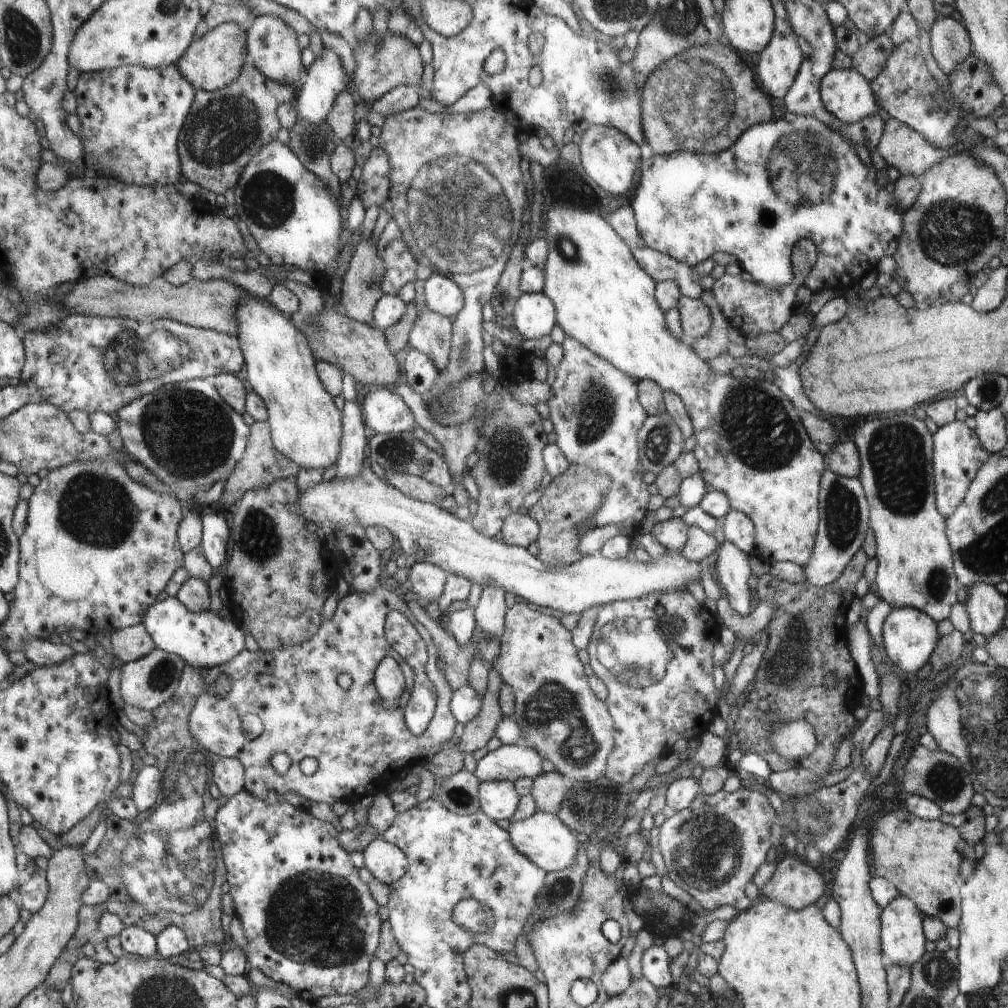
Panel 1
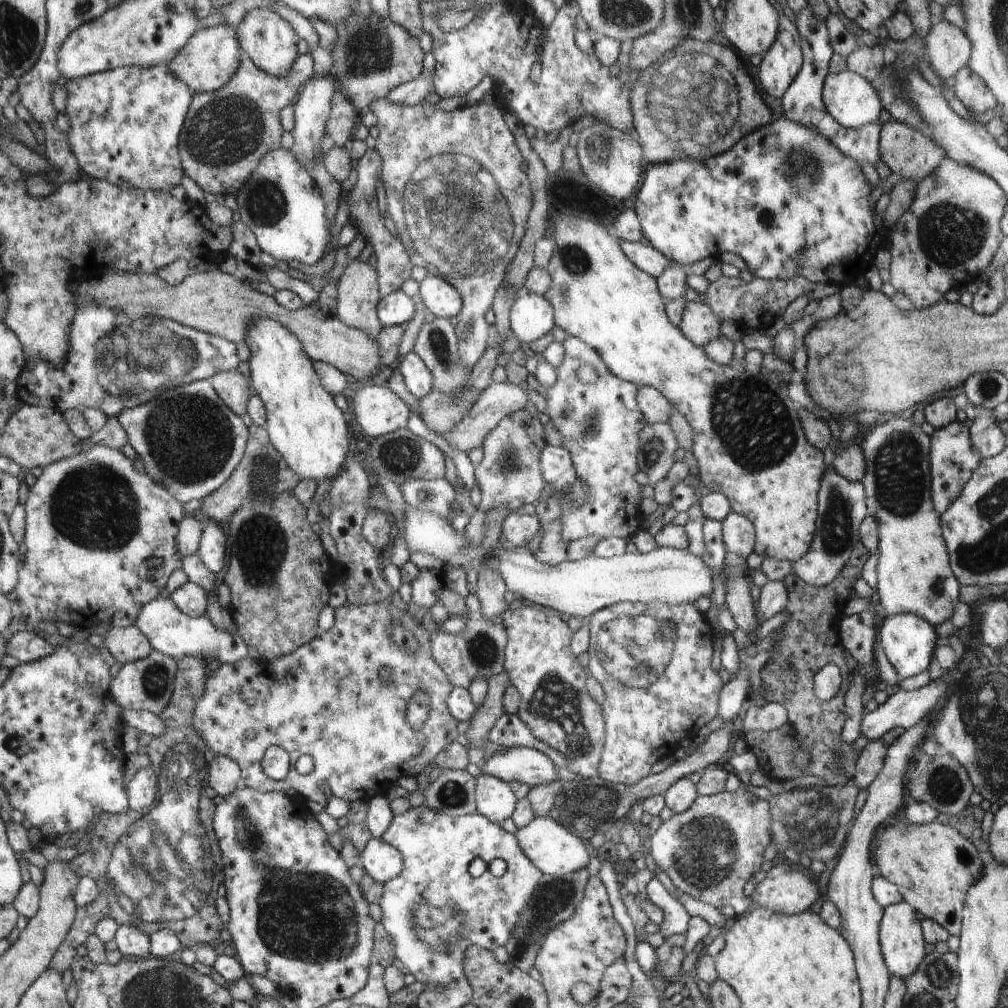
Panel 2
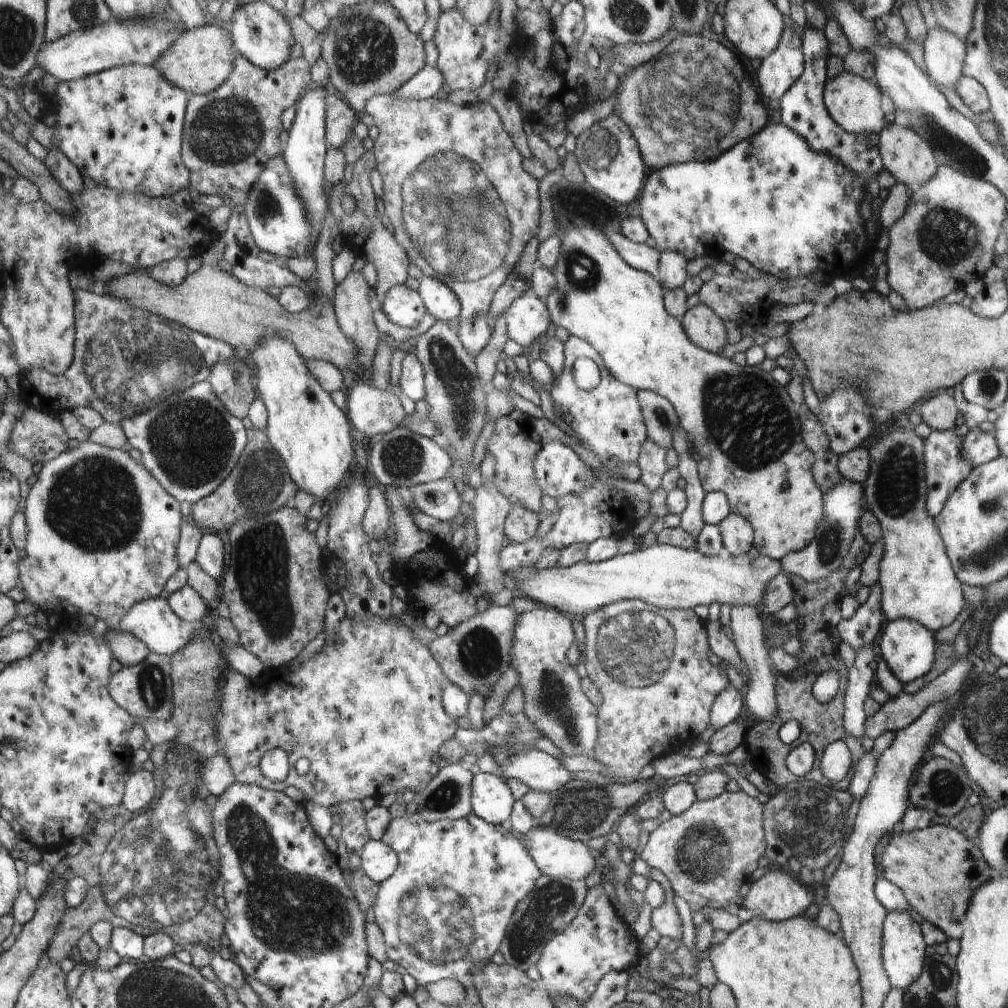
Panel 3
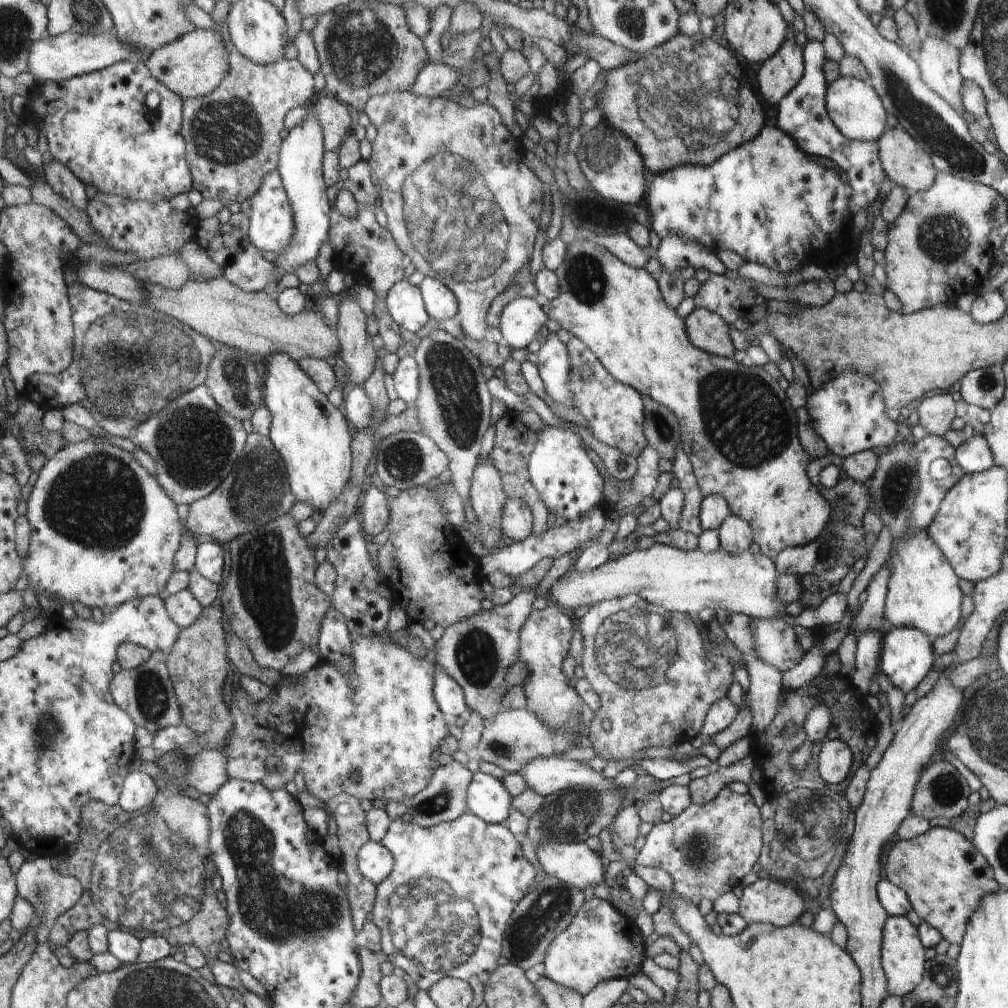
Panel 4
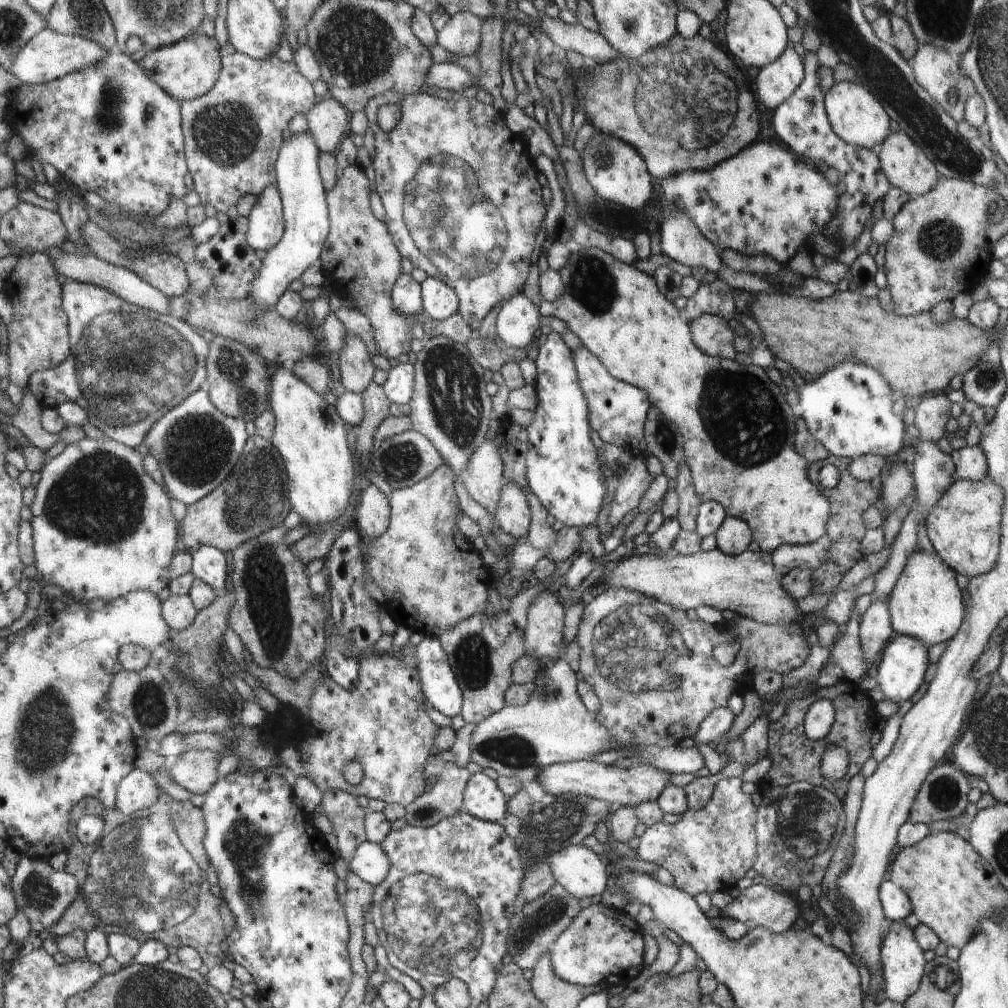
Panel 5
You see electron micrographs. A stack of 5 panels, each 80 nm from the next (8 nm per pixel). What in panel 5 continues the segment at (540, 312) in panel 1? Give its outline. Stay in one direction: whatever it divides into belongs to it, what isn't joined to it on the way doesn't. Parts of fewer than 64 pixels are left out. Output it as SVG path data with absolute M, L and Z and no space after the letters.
M524 294L514 295L500 307L495 327L505 346L528 347L538 330L538 309Z

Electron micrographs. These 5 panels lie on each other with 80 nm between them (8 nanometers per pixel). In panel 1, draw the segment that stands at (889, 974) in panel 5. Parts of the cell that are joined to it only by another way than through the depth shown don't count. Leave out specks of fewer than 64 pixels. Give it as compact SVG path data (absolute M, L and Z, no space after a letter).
M898 895L881 912L881 950L887 964L912 966L924 956L922 914L915 902Z

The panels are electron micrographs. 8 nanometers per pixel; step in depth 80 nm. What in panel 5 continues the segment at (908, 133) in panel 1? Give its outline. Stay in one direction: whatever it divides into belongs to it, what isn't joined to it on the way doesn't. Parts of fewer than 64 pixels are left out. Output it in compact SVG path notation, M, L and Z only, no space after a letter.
M902 130L891 132L877 147L877 152L890 182L912 197L930 192L940 180L934 162Z

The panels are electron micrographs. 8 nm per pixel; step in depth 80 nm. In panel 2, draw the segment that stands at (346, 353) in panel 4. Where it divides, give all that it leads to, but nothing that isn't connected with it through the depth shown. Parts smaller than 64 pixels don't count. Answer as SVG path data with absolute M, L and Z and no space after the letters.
M358 257L351 259L338 282L337 314L347 325L358 327L366 331L375 339L381 332L382 324L377 314L377 305L380 304L381 295L379 290L377 267L368 261L362 261Z

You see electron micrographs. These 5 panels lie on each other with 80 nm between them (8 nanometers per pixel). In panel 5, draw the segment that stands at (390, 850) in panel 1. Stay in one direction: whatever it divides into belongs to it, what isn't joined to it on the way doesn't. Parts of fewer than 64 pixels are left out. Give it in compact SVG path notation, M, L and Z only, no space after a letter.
M368 840L356 847L350 862L350 869L374 887L385 880L391 868L386 851L378 843Z

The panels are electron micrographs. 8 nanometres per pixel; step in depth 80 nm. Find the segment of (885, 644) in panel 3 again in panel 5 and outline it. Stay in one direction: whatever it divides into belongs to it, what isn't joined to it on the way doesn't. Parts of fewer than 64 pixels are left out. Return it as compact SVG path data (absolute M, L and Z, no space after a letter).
M897 634L886 643L884 654L879 662L876 677L878 688L886 695L886 699L890 699L900 706L908 698L912 698L918 688L922 686L926 668L928 668L928 648L917 638Z

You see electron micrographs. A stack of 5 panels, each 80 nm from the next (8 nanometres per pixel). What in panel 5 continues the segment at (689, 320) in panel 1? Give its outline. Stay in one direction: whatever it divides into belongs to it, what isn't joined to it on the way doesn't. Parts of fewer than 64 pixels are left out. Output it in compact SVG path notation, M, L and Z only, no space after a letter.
M700 313L690 321L693 339L707 355L725 359L734 359L737 350L734 348L735 333L720 315Z

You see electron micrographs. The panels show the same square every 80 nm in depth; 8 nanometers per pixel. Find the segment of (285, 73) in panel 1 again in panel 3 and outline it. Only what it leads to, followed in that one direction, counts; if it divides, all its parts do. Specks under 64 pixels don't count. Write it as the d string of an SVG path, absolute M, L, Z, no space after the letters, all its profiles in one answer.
M256 1L238 6L233 12L230 30L233 32L235 48L245 55L250 62L264 70L277 69L290 56L290 49L296 42L293 32L290 32L288 22L275 8L265 2Z

